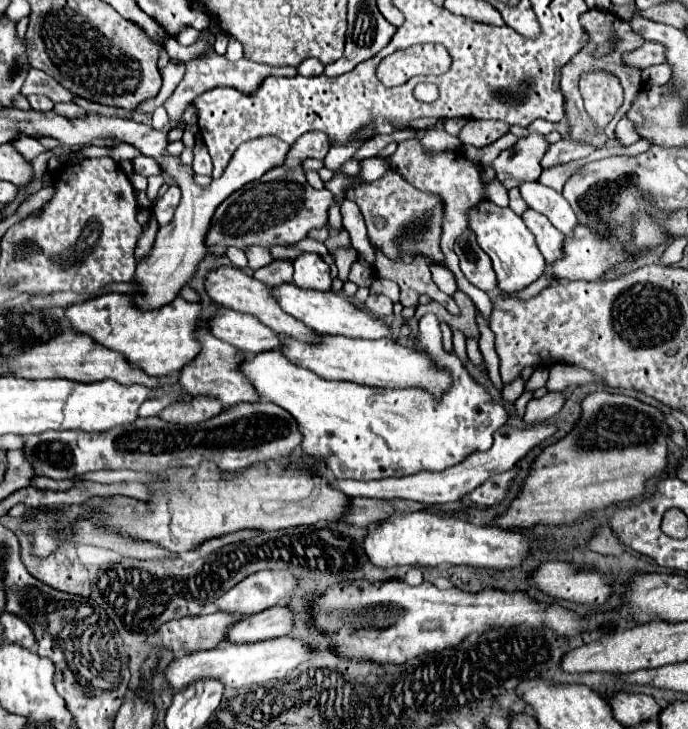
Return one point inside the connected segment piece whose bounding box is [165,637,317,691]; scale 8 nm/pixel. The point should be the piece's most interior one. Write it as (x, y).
(237, 666)

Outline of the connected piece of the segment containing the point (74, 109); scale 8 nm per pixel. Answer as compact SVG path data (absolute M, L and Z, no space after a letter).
M59 103L59 105L55 105L55 111L59 115L63 115L63 117L79 117L79 115L83 115L83 109L77 107L77 105L71 105L71 103Z

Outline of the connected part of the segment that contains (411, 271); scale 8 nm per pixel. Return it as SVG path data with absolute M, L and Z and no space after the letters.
M377 251L375 273L377 273L377 277L391 279L391 281L395 281L401 287L401 303L405 307L417 305L419 295L429 295L431 299L445 303L451 313L457 313L457 305L455 305L453 297L445 295L433 283L429 265L421 257L415 257L409 265L405 265L403 261L389 261L389 259L385 259L383 253Z

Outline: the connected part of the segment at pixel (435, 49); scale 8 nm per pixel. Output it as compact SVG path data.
M415 45L383 59L377 77L383 85L403 85L415 75L441 75L449 69L451 57L443 45Z

